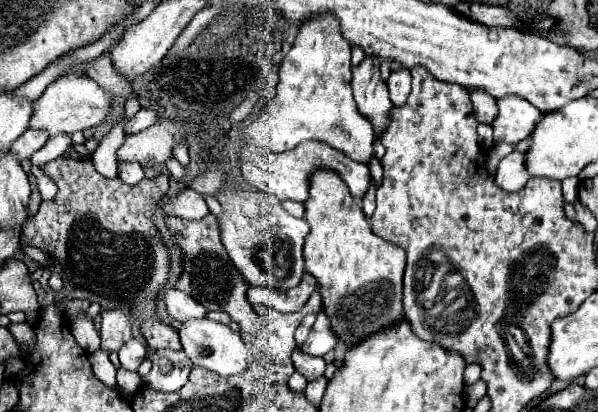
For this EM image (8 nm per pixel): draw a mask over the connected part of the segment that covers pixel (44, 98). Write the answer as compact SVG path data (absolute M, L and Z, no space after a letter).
M64 76L52 82L44 94L34 102L34 112L30 118L30 130L46 130L50 136L56 134L74 134L78 130L92 128L100 124L106 114L110 112L112 96L104 92L92 78L78 78L78 76Z

